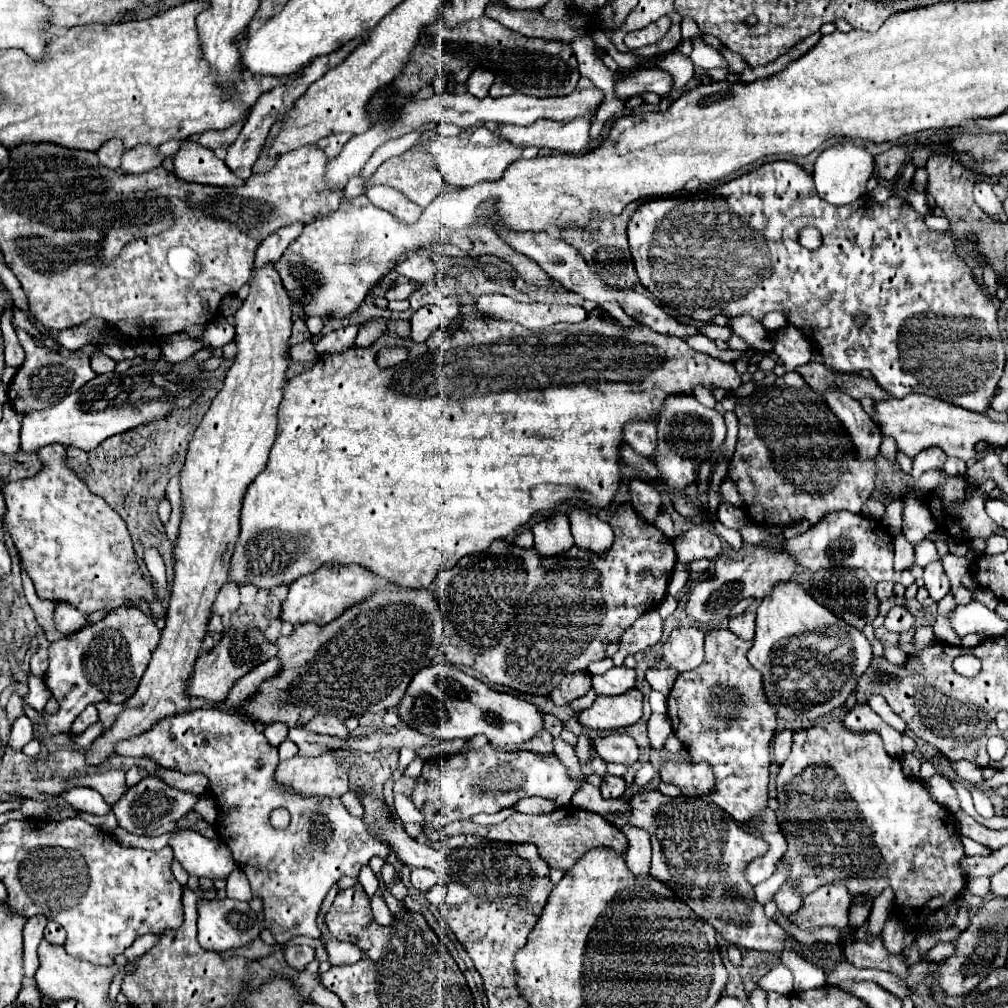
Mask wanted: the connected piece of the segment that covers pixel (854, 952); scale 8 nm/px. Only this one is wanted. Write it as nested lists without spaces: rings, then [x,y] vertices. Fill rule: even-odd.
[[[864,922],[860,928],[852,930],[854,936],[846,944],[842,944],[844,958],[862,968],[878,968],[896,974],[900,980],[906,982],[908,976],[908,966],[904,962],[902,954],[890,954],[880,936],[870,936],[868,934],[868,922]]]

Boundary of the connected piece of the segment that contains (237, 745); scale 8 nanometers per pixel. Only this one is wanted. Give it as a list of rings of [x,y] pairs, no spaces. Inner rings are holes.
[[[194,710],[180,716],[166,718],[154,726],[154,730],[144,732],[142,736],[124,740],[118,744],[120,756],[148,756],[158,766],[166,770],[176,770],[182,774],[200,772],[210,780],[210,794],[218,806],[218,824],[220,838],[230,848],[236,864],[246,872],[252,894],[258,896],[264,904],[266,928],[274,934],[276,944],[286,944],[294,936],[310,936],[316,938],[316,914],[320,910],[322,900],[326,898],[330,886],[338,882],[342,876],[356,878],[360,868],[370,862],[372,856],[386,858],[390,850],[366,830],[364,818],[352,816],[340,798],[326,796],[310,796],[302,798],[290,790],[284,790],[274,782],[274,772],[278,766],[278,748],[274,748],[260,728],[250,722],[240,720],[238,716],[230,716],[220,710]],[[276,808],[286,808],[292,816],[290,826],[284,830],[276,830],[270,826],[268,816]]]

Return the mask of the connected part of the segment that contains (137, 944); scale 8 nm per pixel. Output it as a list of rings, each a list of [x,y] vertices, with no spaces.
[[[146,934],[141,936],[124,951],[124,955],[129,962],[133,962],[148,952],[148,950],[150,950],[159,939],[160,934]]]

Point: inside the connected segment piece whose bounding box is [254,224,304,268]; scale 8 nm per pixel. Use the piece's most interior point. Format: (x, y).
(274, 246)

